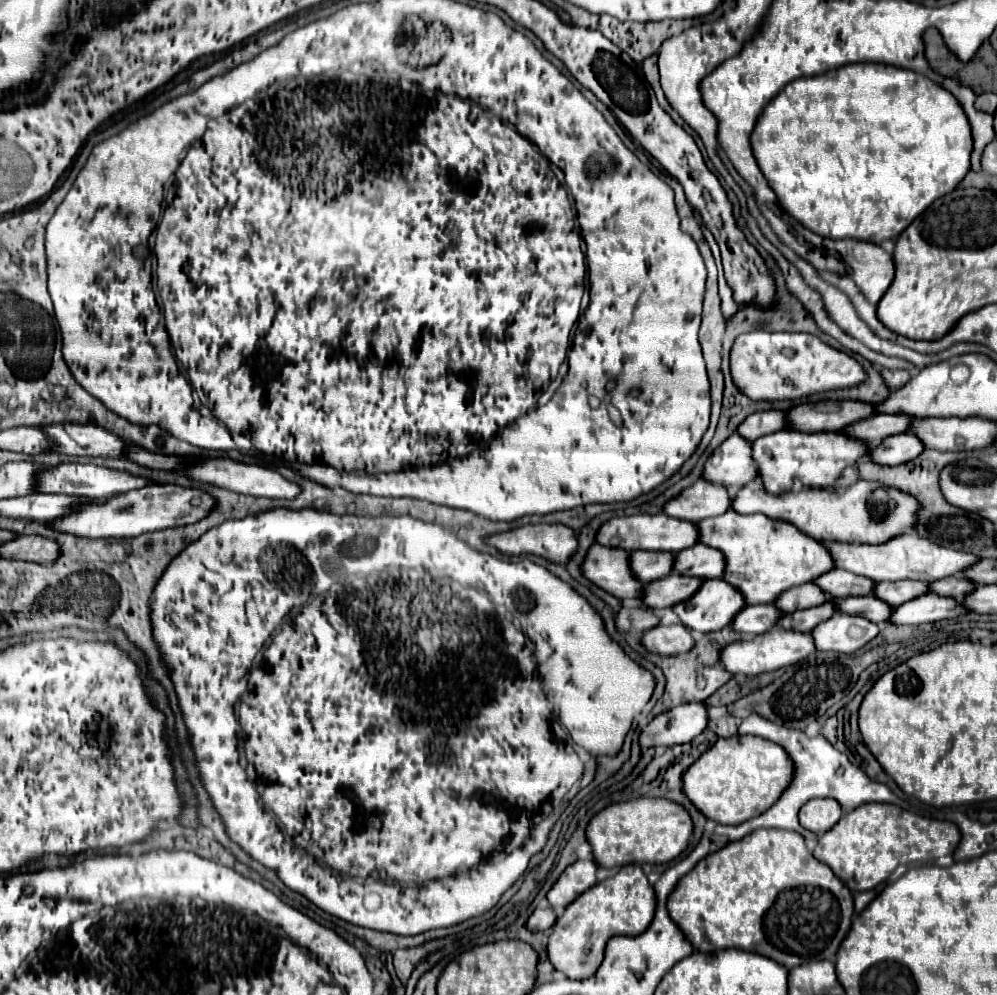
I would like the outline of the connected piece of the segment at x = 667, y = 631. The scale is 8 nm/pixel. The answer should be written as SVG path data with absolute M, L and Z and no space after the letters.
M664 609L660 625L646 631L642 635L642 643L652 653L680 655L680 653L688 653L694 647L696 639L692 635L692 631L688 631L688 627L682 627L680 621L676 621L676 619L670 621L668 609Z

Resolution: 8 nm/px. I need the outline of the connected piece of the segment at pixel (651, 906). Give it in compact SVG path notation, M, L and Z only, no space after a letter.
M636 863L624 865L614 877L608 877L608 879L596 883L592 889L588 889L584 895L580 895L580 899L570 903L570 907L566 907L566 913L556 921L554 933L548 941L550 963L554 965L556 971L566 973L568 979L588 979L596 973L596 967L600 967L600 963L604 959L606 943L616 935L626 935L626 937L642 935L648 929L648 925L652 923L654 913L656 913L656 893L654 893L654 887L648 883L642 867Z

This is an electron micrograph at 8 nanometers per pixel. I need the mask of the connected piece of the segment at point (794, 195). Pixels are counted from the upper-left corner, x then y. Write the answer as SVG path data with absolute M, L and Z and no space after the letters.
M850 63L848 67L838 67L812 79L796 79L794 83L788 83L784 91L780 91L780 95L776 95L776 99L772 99L772 103L764 107L752 133L752 149L780 205L788 215L798 219L804 227L830 239L852 237L882 243L886 239L896 239L912 223L912 219L916 219L916 215L924 213L936 199L940 199L940 195L946 195L948 191L956 189L962 183L962 179L970 171L970 155L974 143L972 143L972 127L968 127L968 117L964 115L964 109L960 107L960 103L956 103L956 99L952 99L950 91L944 91L944 87L940 87L932 79L902 67L888 67L886 63Z

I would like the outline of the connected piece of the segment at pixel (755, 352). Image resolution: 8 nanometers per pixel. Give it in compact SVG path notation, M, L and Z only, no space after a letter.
M752 331L748 335L740 335L730 353L730 373L736 387L756 401L798 399L820 391L854 387L866 381L866 373L854 357L808 333Z

